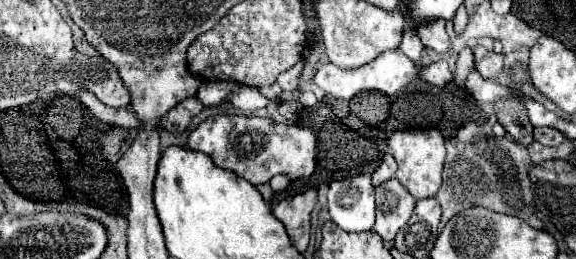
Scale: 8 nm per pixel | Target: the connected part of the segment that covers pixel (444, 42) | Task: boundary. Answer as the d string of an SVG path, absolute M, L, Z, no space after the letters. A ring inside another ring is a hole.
M435 21L433 25L421 25L419 37L423 39L423 45L427 45L439 53L453 51L449 35L445 35L445 21Z

